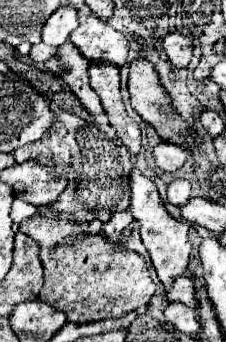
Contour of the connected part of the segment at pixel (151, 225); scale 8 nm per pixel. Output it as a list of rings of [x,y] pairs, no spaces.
[[[133,169],[133,175],[131,175],[131,209],[129,211],[139,221],[143,245],[147,247],[147,253],[151,257],[155,271],[157,271],[157,277],[163,283],[163,289],[169,291],[173,285],[173,279],[181,277],[187,269],[189,255],[193,249],[189,239],[187,239],[187,231],[191,225],[185,225],[183,221],[177,221],[167,213],[167,209],[163,207],[163,203],[159,199],[155,183],[151,179],[143,177],[139,169]]]

